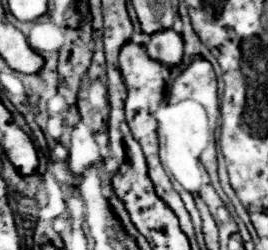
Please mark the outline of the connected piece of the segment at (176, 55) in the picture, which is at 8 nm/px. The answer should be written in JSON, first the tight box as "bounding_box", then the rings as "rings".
{"bounding_box":[145,30,183,68],"rings":[[[173,30],[167,32],[155,32],[145,44],[147,56],[155,62],[161,62],[169,68],[181,64],[183,60],[183,40]]]}

